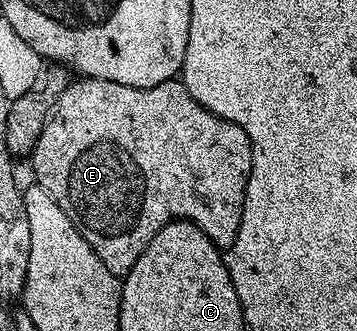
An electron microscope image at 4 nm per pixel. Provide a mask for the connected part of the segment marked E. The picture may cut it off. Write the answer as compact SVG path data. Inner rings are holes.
M82 76L71 81L70 87L63 92L60 100L55 104L49 120L46 121L44 132L40 132L40 140L34 149L32 161L34 161L33 181L36 185L44 188L44 192L48 192L48 196L52 196L52 200L56 200L56 204L60 204L60 208L64 208L64 216L68 216L68 220L72 220L76 232L80 232L80 236L84 236L84 240L88 240L92 252L96 252L96 256L100 256L104 268L108 268L108 272L124 276L132 268L132 264L136 264L136 260L140 260L144 248L148 248L148 244L152 244L156 232L160 232L169 222L175 220L195 222L210 237L215 246L229 248L236 240L236 232L242 223L244 196L252 168L252 148L244 128L204 109L188 92L188 88L181 80L156 84L152 88L132 88L124 84L116 84L112 80Z

